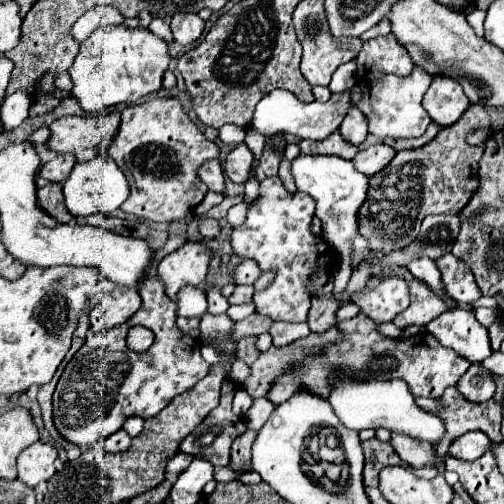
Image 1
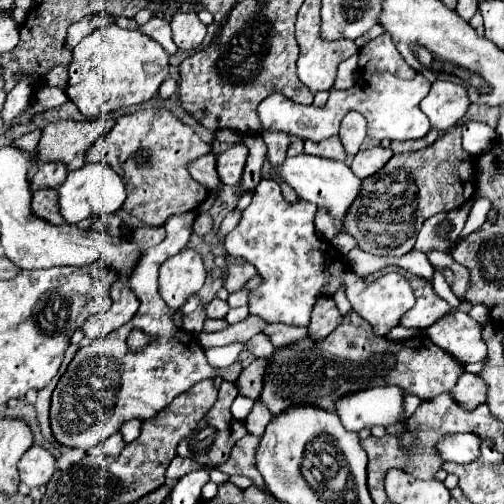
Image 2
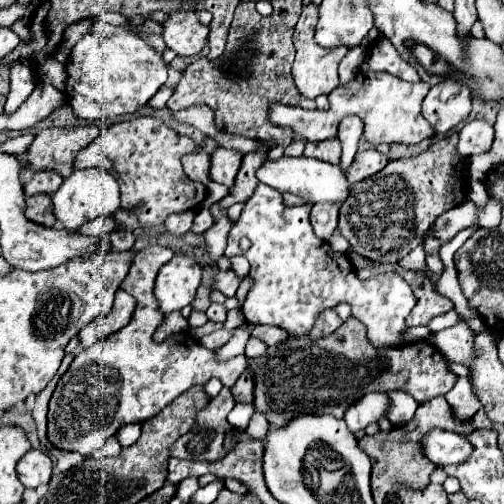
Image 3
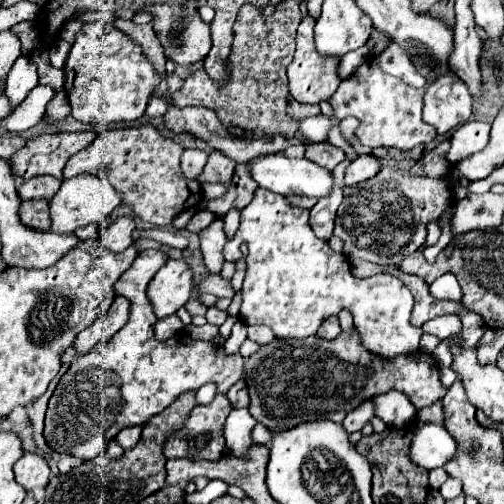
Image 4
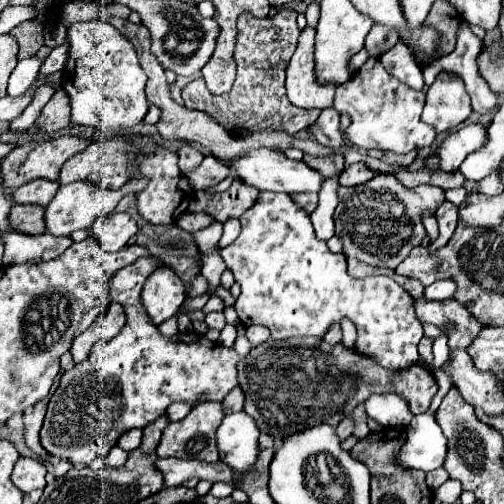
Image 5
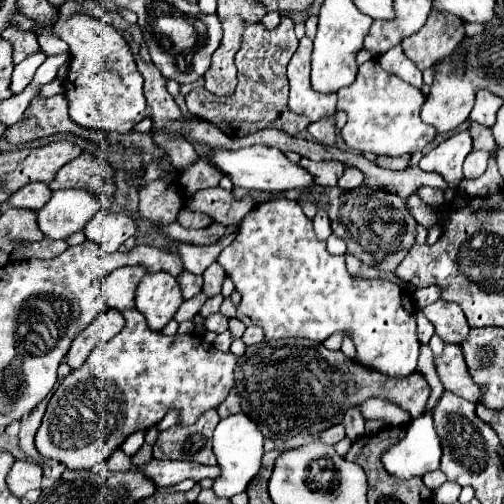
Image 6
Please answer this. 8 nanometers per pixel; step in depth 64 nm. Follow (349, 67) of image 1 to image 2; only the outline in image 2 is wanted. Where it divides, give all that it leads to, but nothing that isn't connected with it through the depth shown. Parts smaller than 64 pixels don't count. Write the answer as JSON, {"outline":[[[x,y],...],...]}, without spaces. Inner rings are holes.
{"outline":[[[358,54],[346,58],[340,66],[338,66],[338,78],[334,82],[334,88],[344,90],[350,88],[356,82],[356,68],[358,68]]]}

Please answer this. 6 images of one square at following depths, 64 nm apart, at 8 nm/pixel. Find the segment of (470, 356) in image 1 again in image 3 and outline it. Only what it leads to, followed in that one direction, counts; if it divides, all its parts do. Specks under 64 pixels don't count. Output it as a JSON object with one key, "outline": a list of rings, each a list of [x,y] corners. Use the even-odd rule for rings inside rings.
{"outline":[[[464,320],[448,330],[436,332],[434,334],[436,340],[436,348],[450,360],[458,362],[458,364],[468,364],[468,360],[472,360],[474,352],[474,336],[472,332],[468,332],[468,326],[464,324]]]}

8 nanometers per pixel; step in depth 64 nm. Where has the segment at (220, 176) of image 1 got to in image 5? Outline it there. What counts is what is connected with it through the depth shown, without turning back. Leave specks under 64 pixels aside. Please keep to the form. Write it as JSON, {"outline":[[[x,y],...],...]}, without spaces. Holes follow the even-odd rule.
{"outline":[[[184,144],[178,148],[178,168],[182,174],[196,168],[196,164],[200,164],[200,160],[204,160],[202,152],[198,152],[192,144]]]}

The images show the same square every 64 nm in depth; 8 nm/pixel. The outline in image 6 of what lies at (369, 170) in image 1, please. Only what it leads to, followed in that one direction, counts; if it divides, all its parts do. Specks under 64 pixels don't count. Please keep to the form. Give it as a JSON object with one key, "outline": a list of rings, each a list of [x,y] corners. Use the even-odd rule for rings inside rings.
{"outline":[[[346,168],[338,180],[338,186],[342,190],[352,190],[352,188],[358,188],[362,184],[364,184],[364,176],[360,176],[360,172],[356,172],[356,168]]]}

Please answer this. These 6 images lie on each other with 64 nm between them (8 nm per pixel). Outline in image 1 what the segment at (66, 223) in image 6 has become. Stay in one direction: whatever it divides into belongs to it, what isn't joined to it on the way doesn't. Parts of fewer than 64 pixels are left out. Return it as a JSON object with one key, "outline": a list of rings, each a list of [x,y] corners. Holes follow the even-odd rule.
{"outline":[[[94,158],[90,162],[82,162],[76,164],[68,176],[68,180],[62,186],[62,194],[64,194],[64,204],[66,210],[78,218],[78,216],[90,216],[90,214],[110,214],[116,208],[120,208],[120,204],[128,198],[130,186],[126,176],[120,172],[120,168],[116,168],[116,164],[112,164],[108,158]]]}

